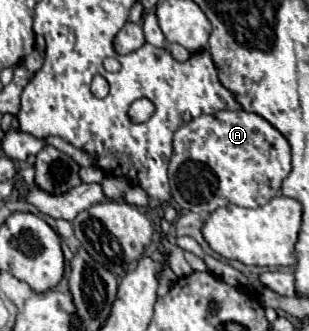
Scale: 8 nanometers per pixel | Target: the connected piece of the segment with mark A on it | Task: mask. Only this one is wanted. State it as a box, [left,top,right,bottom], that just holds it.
[170,110,290,212]

